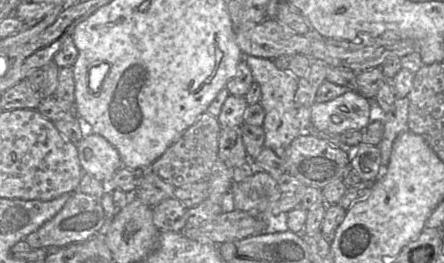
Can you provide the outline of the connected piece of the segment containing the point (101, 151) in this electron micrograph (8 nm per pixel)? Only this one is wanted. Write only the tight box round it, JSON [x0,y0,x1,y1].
[77,133,123,185]

